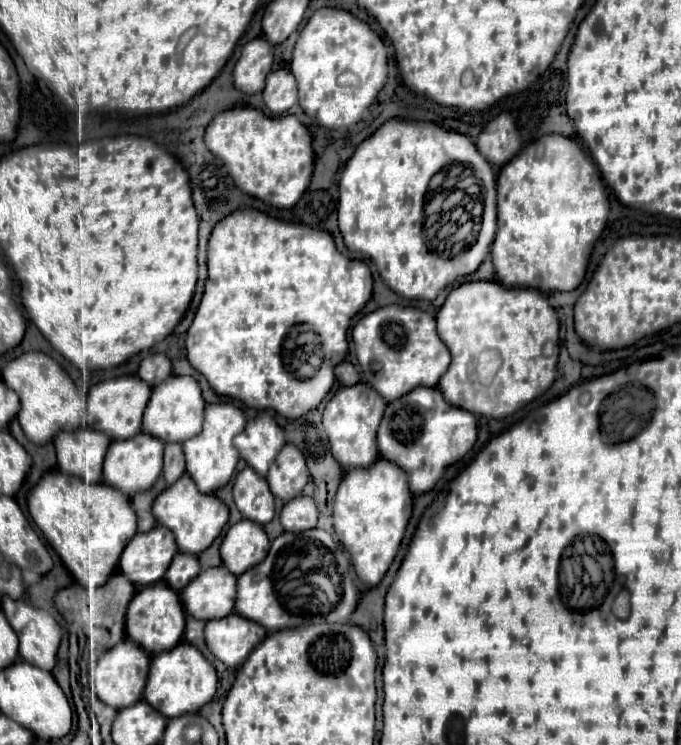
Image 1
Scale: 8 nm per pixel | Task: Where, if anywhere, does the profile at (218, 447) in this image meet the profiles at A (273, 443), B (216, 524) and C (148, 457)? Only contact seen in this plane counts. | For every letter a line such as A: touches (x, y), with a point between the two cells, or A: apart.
A: touches (235, 436)
B: touches (196, 485)
C: apart

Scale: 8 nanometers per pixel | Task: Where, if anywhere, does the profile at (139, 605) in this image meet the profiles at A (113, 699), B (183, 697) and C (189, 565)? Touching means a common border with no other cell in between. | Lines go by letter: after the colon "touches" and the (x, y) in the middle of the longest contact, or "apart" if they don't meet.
A: touches (138, 645)
B: touches (167, 650)
C: touches (170, 585)

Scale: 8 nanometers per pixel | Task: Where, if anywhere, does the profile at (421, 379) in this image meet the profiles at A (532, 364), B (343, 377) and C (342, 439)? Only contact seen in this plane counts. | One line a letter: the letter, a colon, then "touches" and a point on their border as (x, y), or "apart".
A: touches (445, 345)
B: touches (359, 372)
C: touches (374, 390)

